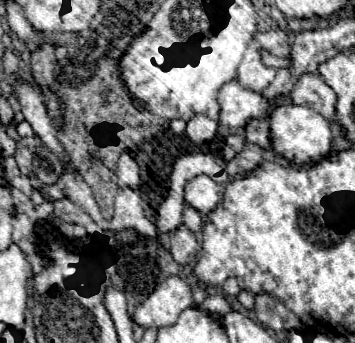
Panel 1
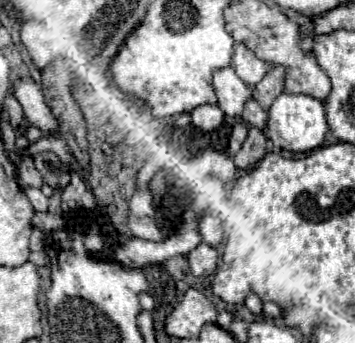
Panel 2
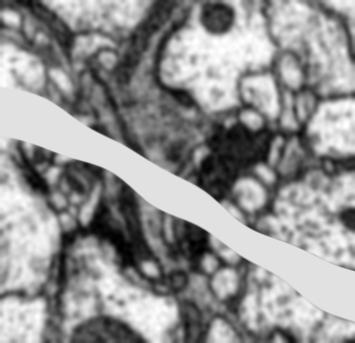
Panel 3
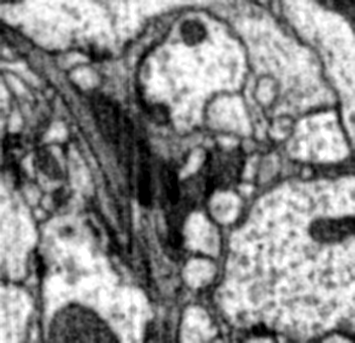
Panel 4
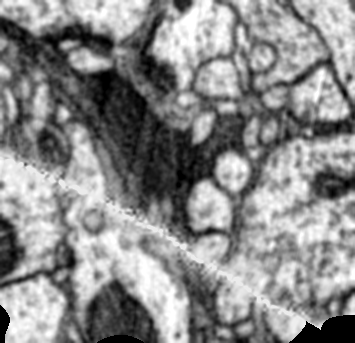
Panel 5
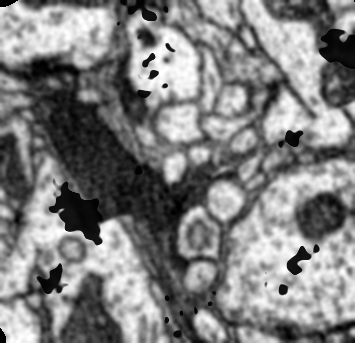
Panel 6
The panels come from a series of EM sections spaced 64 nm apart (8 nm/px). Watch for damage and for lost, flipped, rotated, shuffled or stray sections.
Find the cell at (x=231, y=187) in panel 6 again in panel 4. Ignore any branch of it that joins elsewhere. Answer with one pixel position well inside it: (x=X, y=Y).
(x=224, y=205)

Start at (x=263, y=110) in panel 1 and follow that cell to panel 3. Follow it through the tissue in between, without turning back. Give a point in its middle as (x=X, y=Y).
(x=259, y=91)

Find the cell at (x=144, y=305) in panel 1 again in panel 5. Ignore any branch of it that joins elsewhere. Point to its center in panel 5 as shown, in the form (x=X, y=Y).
(x=231, y=307)

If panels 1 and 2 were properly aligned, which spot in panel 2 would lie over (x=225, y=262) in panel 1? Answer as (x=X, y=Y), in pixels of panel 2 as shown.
(x=245, y=270)

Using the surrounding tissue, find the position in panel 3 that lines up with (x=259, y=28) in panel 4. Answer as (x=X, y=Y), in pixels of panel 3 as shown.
(x=284, y=4)

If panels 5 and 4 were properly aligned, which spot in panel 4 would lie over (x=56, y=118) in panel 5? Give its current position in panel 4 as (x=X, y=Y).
(x=55, y=128)

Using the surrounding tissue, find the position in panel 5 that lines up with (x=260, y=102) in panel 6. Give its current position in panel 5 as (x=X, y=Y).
(x=291, y=66)

